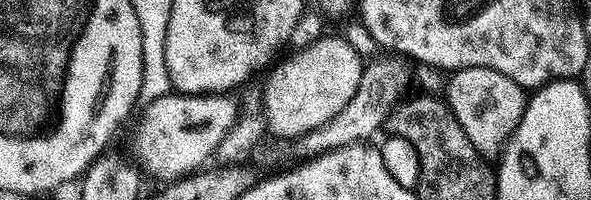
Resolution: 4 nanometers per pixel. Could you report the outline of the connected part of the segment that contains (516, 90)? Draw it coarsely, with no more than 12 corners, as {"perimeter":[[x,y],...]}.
{"perimeter":[[464,67],[442,92],[483,159],[504,150],[526,91],[506,73]]}

